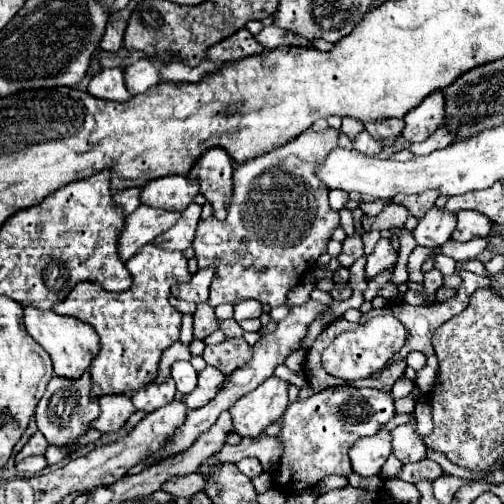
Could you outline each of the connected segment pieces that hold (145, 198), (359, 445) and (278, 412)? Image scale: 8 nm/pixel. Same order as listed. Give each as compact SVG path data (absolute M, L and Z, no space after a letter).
M162 177L154 179L140 191L140 201L150 207L158 209L174 209L184 211L194 197L198 195L198 183L190 181L188 177Z
M414 413L395 415L384 429L380 429L372 437L358 439L354 447L350 449L350 461L352 461L352 471L362 475L362 477L372 477L378 475L382 465L386 463L388 455L392 453L392 437L390 429L405 424Z
M270 377L252 393L232 405L230 415L234 433L240 437L258 437L268 425L276 423L288 409L288 383Z

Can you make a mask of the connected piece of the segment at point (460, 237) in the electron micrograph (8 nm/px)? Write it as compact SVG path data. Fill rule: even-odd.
M460 211L456 213L456 229L452 233L454 241L470 241L478 237L488 237L492 223L488 217L476 213L476 211Z

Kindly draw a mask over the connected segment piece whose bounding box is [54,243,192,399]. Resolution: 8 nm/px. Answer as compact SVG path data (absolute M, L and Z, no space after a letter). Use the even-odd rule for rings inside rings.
M150 243L150 245L142 247L138 251L138 255L134 255L134 257L125 262L125 266L132 277L132 285L128 291L108 293L108 291L104 291L96 283L78 283L62 303L54 305L54 313L76 317L76 319L92 325L94 331L100 337L102 351L94 359L94 363L90 367L92 397L94 399L98 399L102 395L122 395L126 391L134 393L140 387L144 387L146 383L154 381L162 351L168 349L170 345L174 345L178 341L180 327L182 327L182 313L178 313L168 303L172 285L178 282L188 282L192 277L188 269L186 269L186 259L182 257L182 253L178 253L178 251L166 251L166 249L160 249L160 247L156 247L156 245Z

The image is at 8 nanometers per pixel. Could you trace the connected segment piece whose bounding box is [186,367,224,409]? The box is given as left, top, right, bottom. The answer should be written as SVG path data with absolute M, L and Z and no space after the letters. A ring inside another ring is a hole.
M206 367L204 371L198 373L198 385L186 397L186 405L190 409L204 407L206 403L210 403L216 397L216 393L220 391L222 383L224 383L224 375L218 369L214 369L214 367Z

